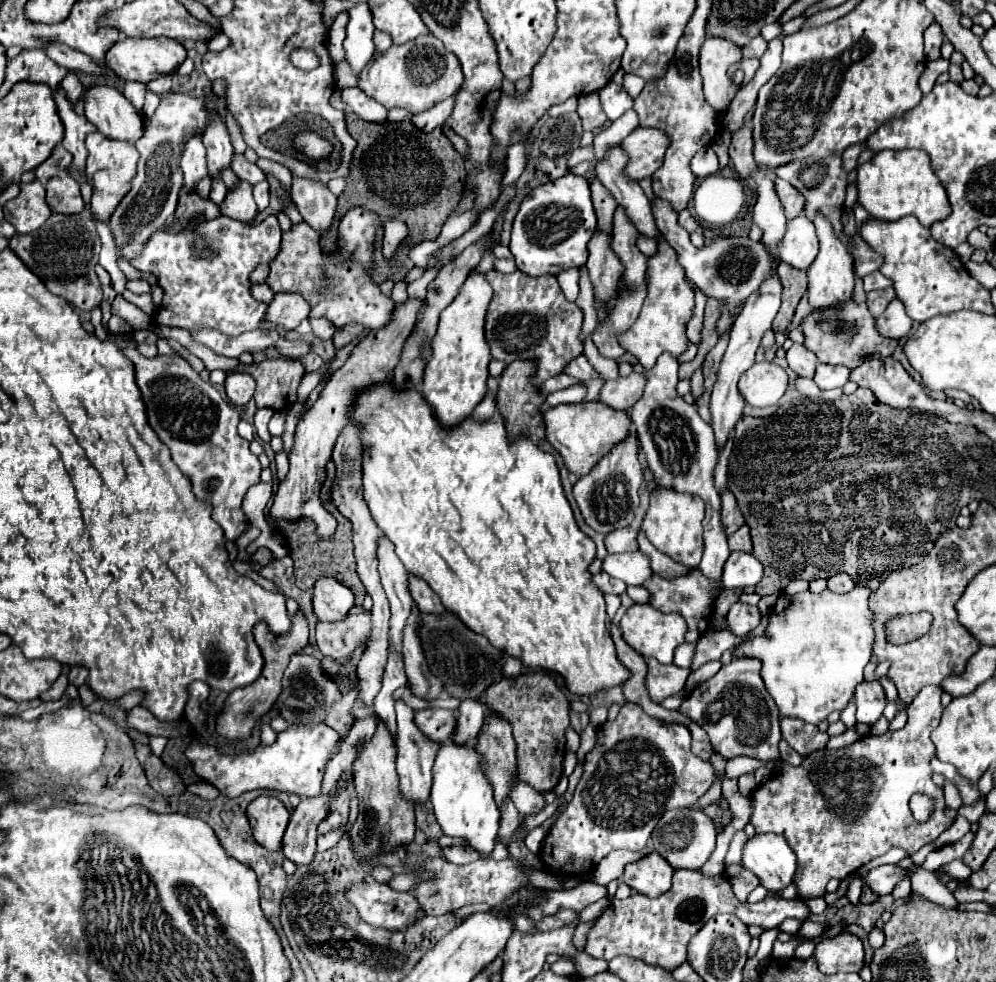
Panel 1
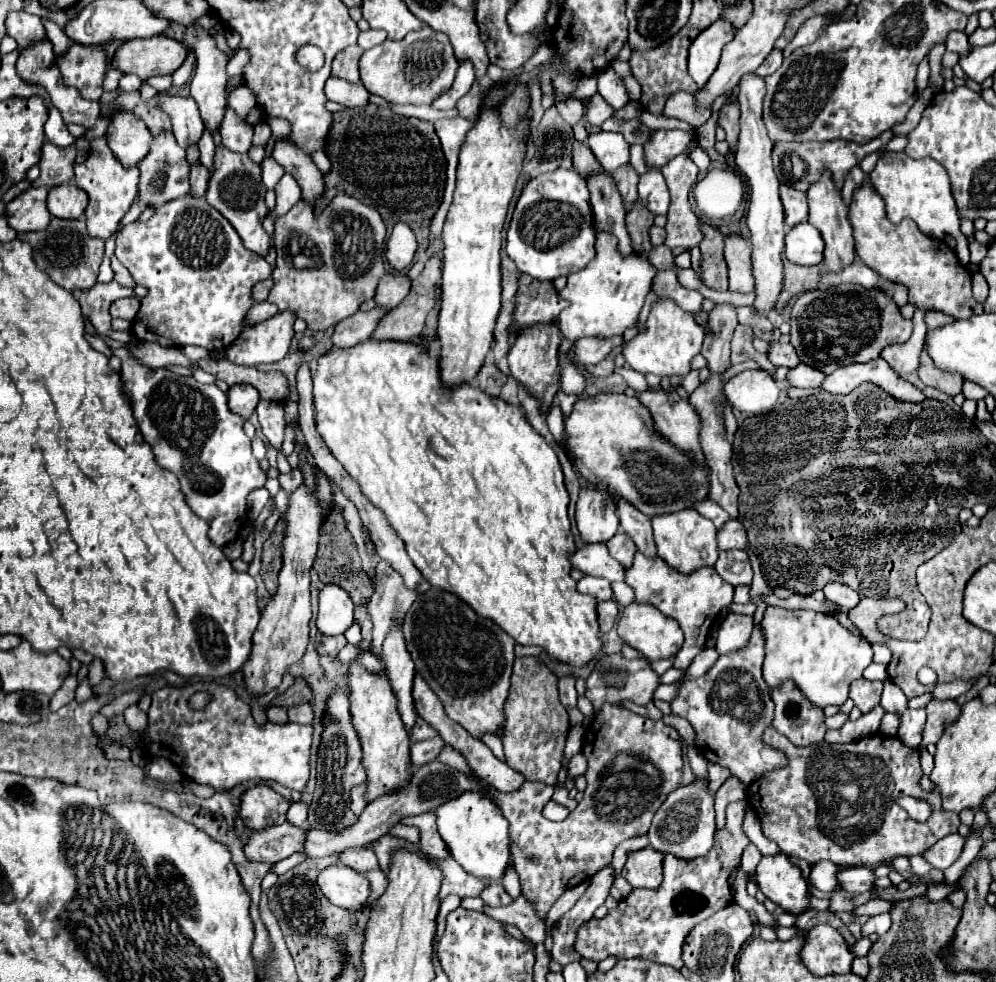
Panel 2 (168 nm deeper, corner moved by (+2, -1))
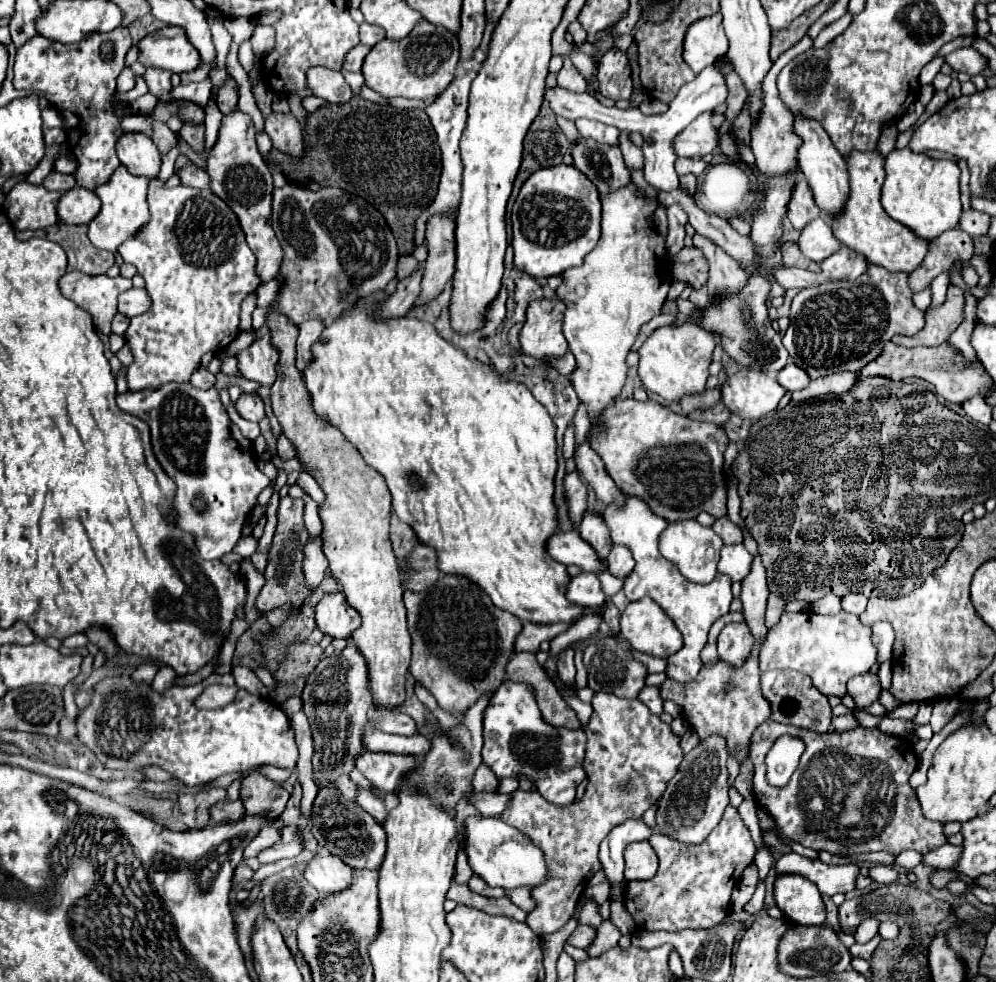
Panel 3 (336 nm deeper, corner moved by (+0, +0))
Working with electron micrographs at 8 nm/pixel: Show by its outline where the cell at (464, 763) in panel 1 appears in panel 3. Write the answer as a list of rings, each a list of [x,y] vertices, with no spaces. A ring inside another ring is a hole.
[[[470,817],[466,821],[466,853],[468,853],[468,863],[470,863],[472,871],[478,877],[482,877],[490,887],[502,887],[506,891],[512,891],[518,887],[534,889],[550,879],[542,849],[538,849],[524,833],[520,833],[518,829],[514,829],[514,827],[510,827],[504,821],[494,819],[494,817]]]

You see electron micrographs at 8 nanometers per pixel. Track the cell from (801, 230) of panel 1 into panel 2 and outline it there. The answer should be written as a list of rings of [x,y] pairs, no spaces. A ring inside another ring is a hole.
[[[800,222],[786,234],[786,258],[798,266],[816,266],[822,262],[824,240],[810,222]]]

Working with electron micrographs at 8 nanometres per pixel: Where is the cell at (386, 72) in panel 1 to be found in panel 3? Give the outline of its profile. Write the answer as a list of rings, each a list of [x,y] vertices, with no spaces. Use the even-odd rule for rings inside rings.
[[[420,19],[418,25],[400,41],[382,39],[366,55],[362,73],[366,85],[384,97],[408,97],[408,99],[434,99],[454,79],[454,69],[460,59],[458,35],[446,27],[432,25]]]

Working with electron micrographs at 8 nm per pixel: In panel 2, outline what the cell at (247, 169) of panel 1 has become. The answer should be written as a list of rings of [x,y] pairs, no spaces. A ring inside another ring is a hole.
[[[226,108],[226,116],[224,116],[224,126],[220,128],[222,134],[222,144],[236,152],[236,154],[248,154],[250,146],[252,146],[252,130],[242,124],[238,120],[238,116],[234,114],[234,110]]]

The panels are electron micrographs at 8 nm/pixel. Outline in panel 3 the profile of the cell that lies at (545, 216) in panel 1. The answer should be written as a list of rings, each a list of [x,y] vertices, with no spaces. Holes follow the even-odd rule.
[[[558,165],[532,173],[512,207],[512,231],[514,265],[536,279],[560,275],[568,267],[582,265],[600,237],[600,197],[594,183],[574,165]]]

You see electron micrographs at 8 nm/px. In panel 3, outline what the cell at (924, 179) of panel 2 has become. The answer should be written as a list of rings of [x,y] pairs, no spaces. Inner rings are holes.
[[[908,147],[896,149],[886,157],[886,181],[882,185],[882,207],[884,211],[904,227],[908,227],[912,233],[916,233],[924,241],[932,241],[946,229],[954,229],[958,225],[958,219],[962,215],[962,203],[960,203],[960,167],[952,159],[930,159],[922,153],[914,153]]]

